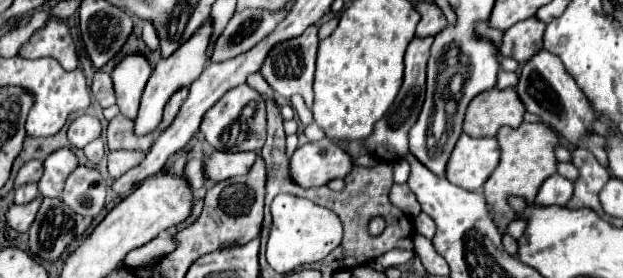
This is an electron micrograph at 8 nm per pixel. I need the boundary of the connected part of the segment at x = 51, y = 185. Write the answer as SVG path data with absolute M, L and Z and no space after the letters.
M63 147L53 151L47 159L45 159L45 173L39 179L39 193L43 197L61 197L65 179L69 177L69 173L79 165L77 155Z

